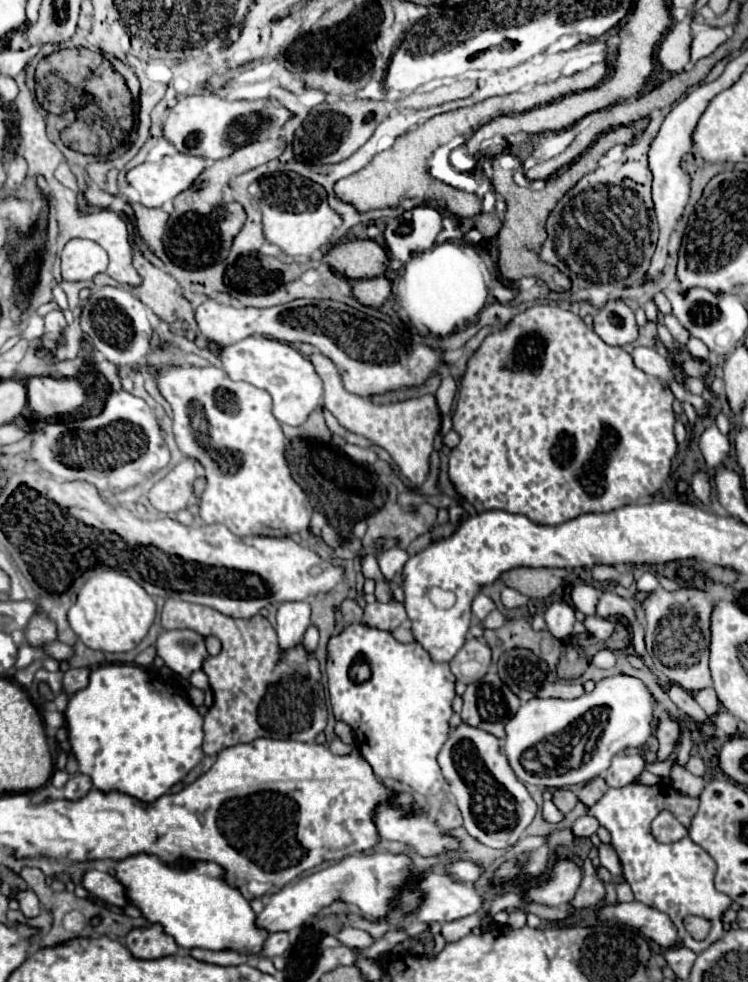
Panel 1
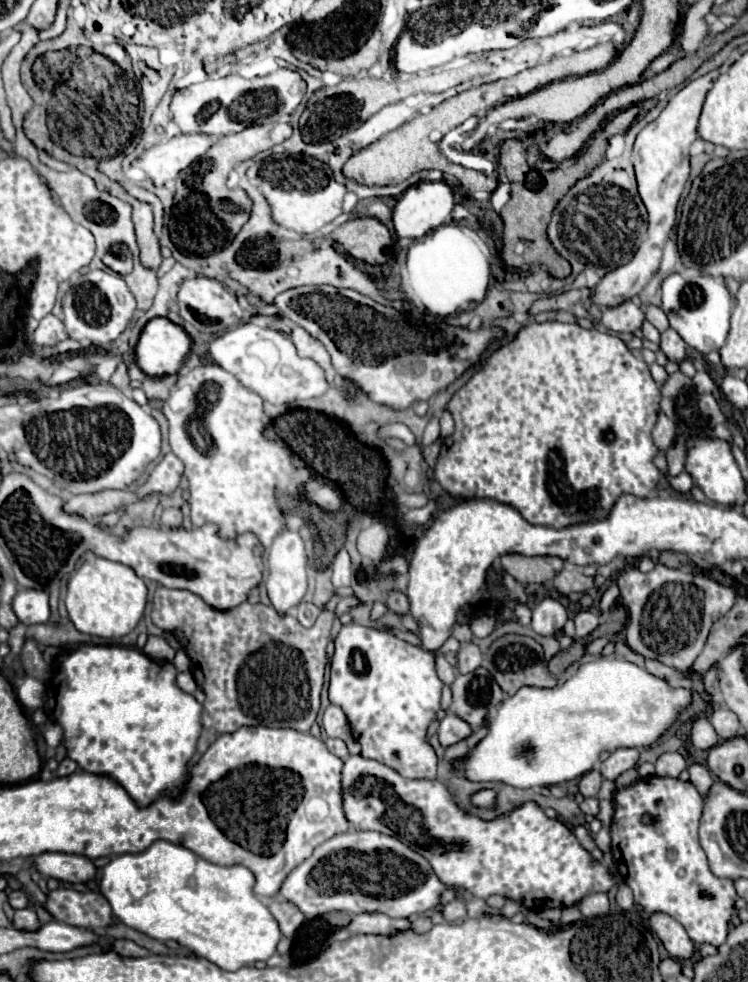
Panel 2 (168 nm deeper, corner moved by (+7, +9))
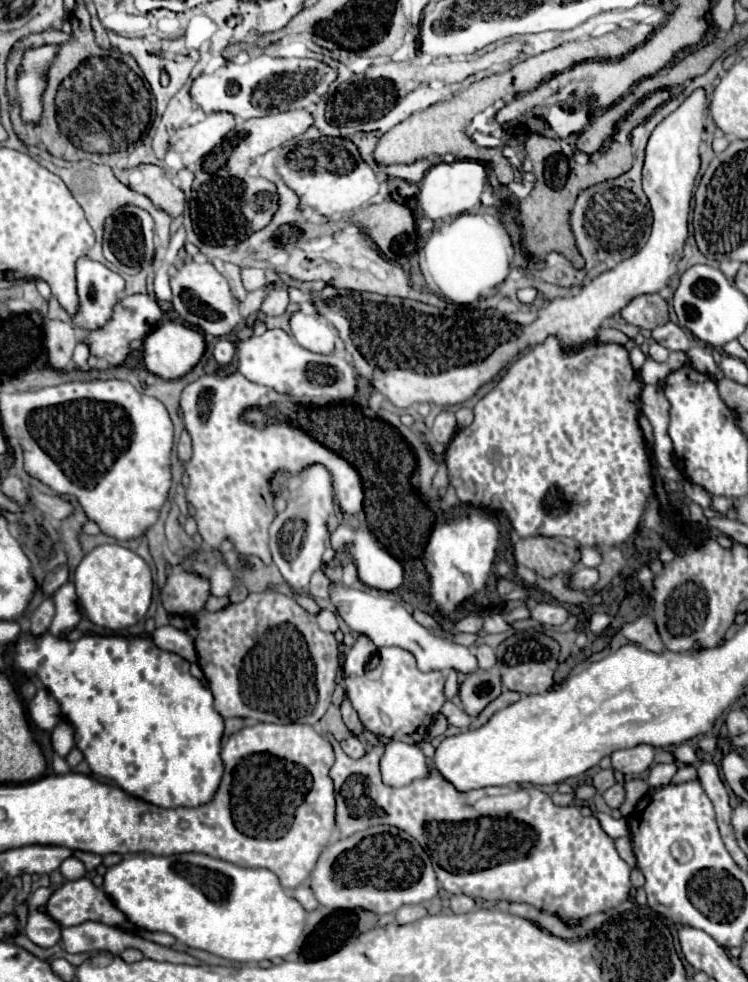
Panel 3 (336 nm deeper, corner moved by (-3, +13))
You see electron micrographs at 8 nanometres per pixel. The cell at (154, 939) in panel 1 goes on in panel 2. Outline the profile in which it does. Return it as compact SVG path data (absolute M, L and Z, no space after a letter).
M116 940L114 952L120 954L120 956L126 956L126 958L142 958L142 956L150 954L146 948L140 948L138 944L134 944L130 940Z

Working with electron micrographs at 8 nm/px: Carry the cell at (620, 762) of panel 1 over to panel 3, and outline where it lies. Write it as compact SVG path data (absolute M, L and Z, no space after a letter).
M640 744L628 750L618 750L612 754L612 768L622 774L642 774L652 766L654 760L654 746Z

